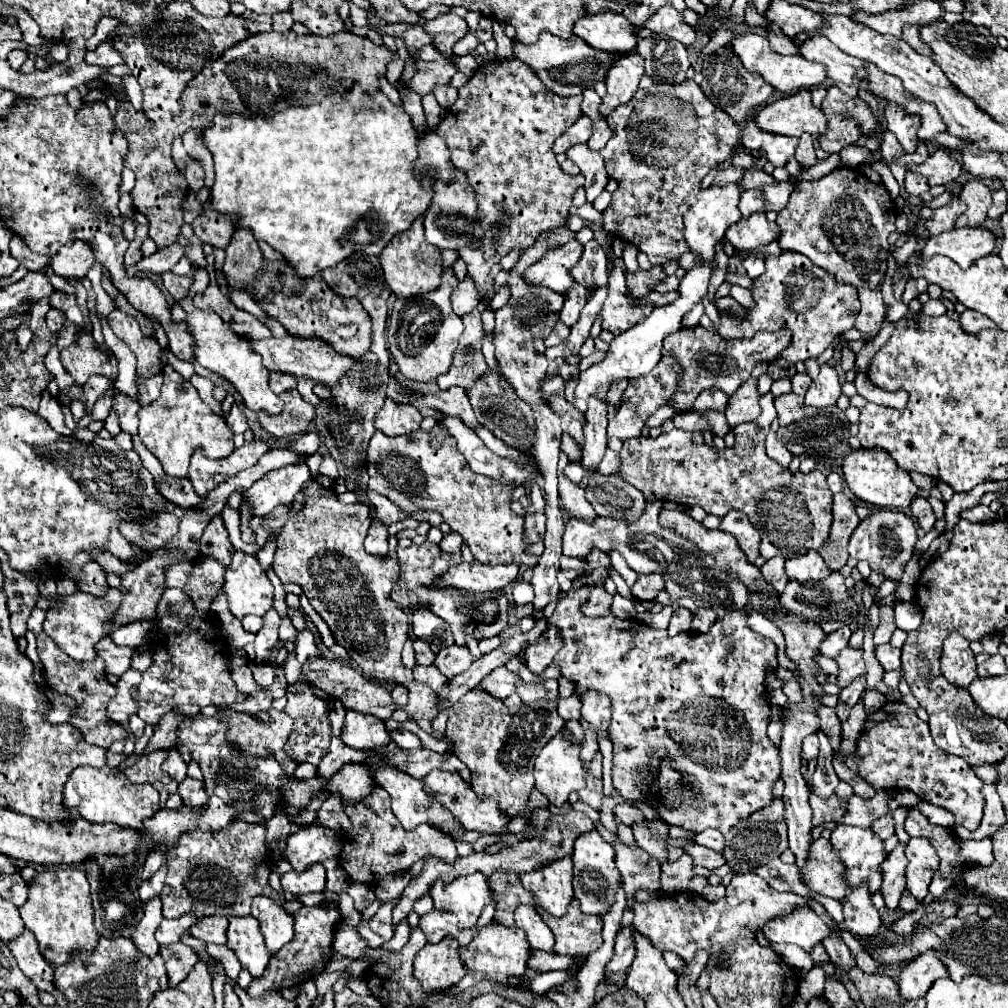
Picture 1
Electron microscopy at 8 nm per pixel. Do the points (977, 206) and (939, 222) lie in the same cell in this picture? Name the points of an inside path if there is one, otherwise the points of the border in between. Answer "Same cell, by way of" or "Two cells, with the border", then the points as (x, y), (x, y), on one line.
Two cells, with the border (955, 227), (956, 220), (967, 210), (967, 206), (964, 204), (964, 202), (962, 202), (958, 198)

